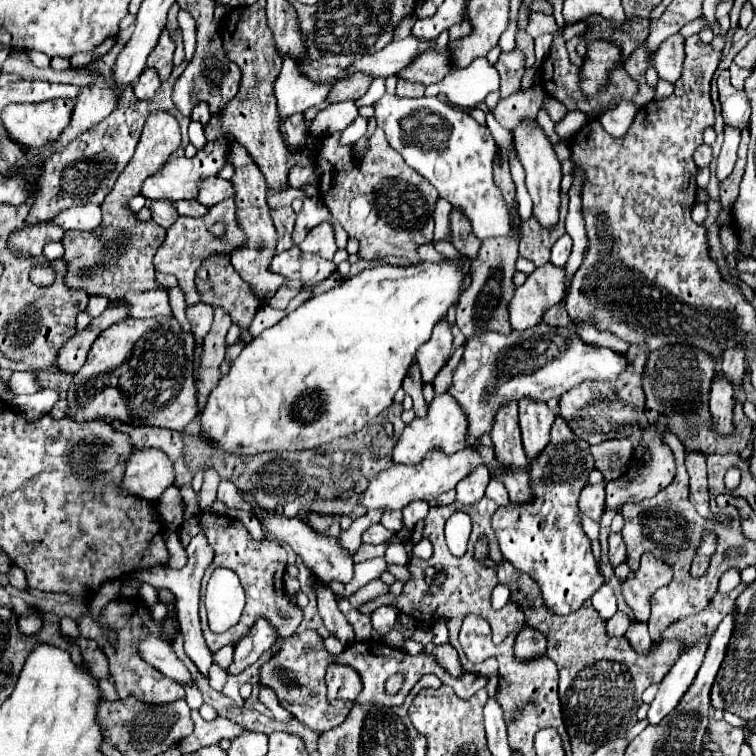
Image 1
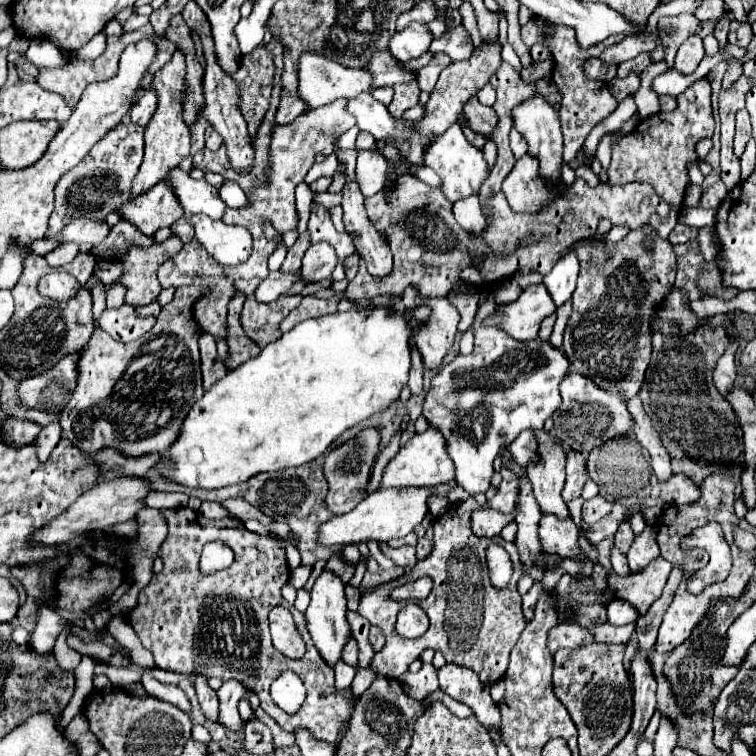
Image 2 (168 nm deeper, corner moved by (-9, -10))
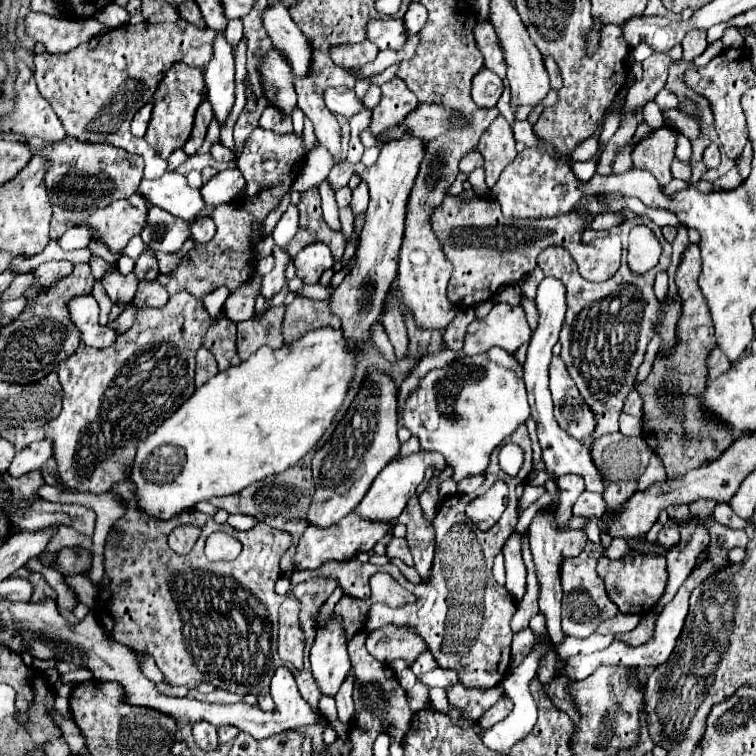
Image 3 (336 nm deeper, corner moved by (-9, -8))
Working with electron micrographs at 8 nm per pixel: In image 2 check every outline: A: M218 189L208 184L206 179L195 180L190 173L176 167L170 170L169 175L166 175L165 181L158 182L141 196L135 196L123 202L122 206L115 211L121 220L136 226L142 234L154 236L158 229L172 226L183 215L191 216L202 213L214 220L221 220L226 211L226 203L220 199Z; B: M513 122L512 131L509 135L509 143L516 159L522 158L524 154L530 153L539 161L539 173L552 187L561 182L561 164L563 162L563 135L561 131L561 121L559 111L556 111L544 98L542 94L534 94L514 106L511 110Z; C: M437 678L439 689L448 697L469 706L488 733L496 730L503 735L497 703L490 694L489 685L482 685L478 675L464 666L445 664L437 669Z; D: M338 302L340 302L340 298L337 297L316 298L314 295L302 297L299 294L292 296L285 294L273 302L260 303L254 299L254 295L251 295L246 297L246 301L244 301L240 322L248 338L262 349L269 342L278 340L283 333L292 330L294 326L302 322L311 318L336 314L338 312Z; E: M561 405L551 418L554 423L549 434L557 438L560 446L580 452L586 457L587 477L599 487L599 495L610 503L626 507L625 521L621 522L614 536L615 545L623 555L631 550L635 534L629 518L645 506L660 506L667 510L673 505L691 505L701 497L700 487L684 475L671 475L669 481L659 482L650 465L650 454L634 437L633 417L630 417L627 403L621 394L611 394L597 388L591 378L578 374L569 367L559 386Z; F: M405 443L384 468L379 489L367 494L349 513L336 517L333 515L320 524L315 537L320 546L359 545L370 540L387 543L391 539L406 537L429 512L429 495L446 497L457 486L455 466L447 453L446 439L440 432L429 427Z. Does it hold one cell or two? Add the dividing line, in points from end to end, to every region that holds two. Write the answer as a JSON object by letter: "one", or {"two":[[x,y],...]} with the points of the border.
{"A":{"two":[[166,180],[172,188],[183,214]]},"B":{"two":[[513,127],[525,141],[527,152]]},"C":"one","D":{"two":[[302,297],[297,306],[280,322],[279,328],[283,332]]},"E":{"two":[[631,432],[611,437],[594,447],[586,457]]},"F":{"two":[[454,479],[422,487],[385,487],[379,489]]}}

